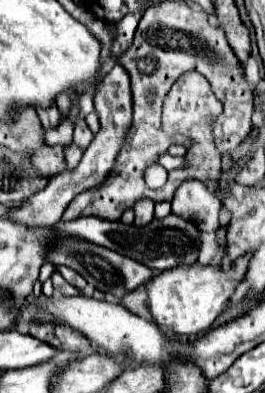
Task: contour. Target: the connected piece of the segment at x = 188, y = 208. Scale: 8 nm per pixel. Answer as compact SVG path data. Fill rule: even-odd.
M187 178L173 196L173 212L183 218L197 218L203 232L217 232L221 228L221 202L199 180Z

